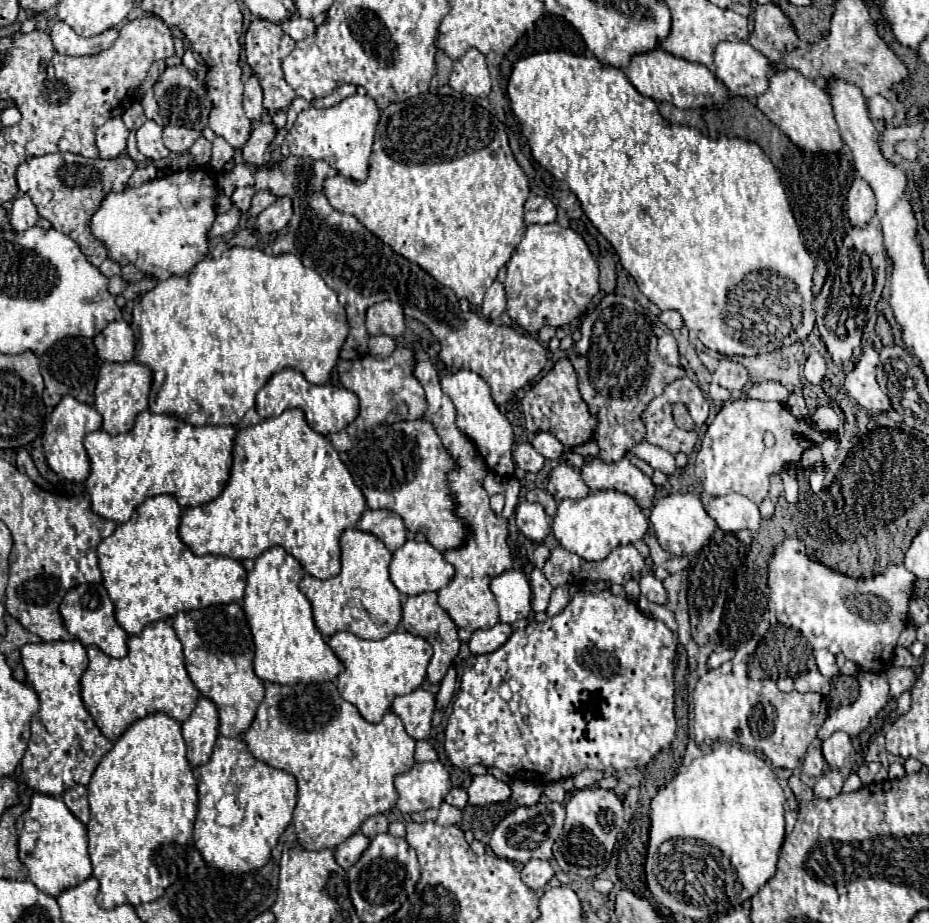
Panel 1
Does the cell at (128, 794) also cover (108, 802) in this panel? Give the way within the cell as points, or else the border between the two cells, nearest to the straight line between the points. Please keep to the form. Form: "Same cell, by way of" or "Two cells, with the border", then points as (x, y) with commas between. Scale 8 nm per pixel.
Same cell, by way of (106, 799)

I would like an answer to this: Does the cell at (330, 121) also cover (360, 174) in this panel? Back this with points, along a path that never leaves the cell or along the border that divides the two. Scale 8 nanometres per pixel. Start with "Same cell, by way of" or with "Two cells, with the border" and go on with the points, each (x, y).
Same cell, by way of (355, 143)

